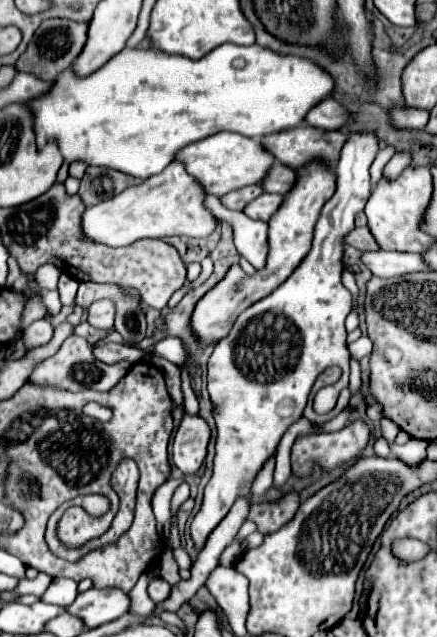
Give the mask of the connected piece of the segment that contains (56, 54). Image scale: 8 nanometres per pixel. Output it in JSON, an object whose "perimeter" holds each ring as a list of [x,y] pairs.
{"perimeter":[[[44,19],[36,29],[28,49],[20,55],[16,69],[34,73],[44,81],[54,81],[56,75],[62,73],[66,67],[70,67],[72,61],[80,55],[80,51],[84,49],[84,41],[88,37],[86,33],[88,33],[88,23],[78,23],[72,19]]]}

